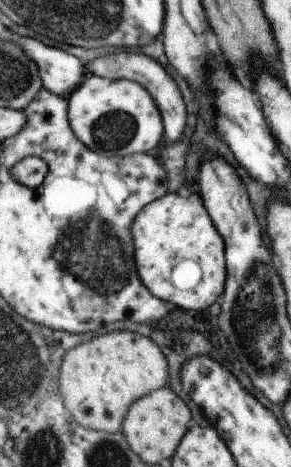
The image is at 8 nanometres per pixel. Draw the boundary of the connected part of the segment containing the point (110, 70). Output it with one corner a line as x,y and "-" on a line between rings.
121,50
121,52
108,53
86,62
85,70
88,74
106,79
135,80
135,82
143,84
143,88
147,88
151,92
153,99
159,100
157,107
162,113
162,129
167,134
166,140
177,140
181,136
181,130
183,130
183,124
185,124
185,108
183,108
181,94
179,94
175,82
165,74
165,70
155,60
151,60
145,54
135,54
135,52
123,52

